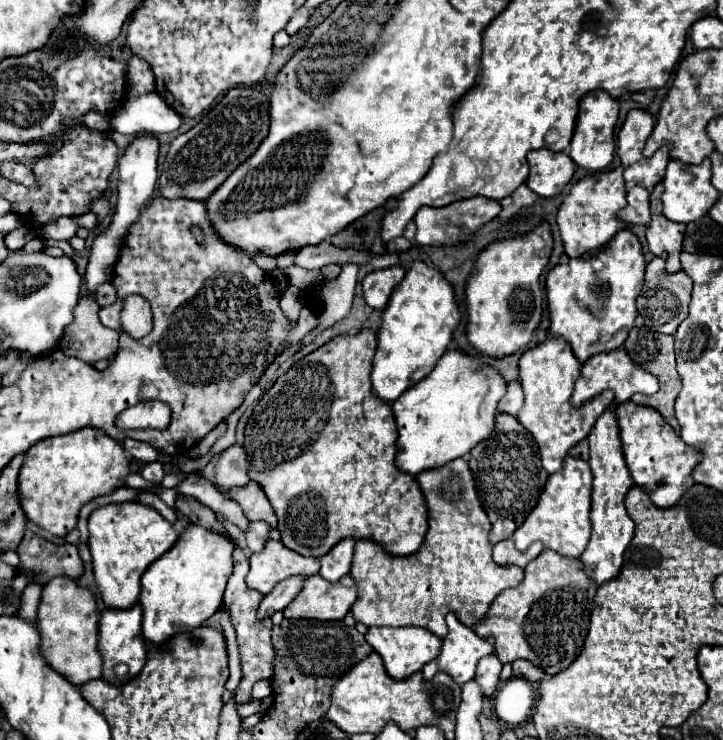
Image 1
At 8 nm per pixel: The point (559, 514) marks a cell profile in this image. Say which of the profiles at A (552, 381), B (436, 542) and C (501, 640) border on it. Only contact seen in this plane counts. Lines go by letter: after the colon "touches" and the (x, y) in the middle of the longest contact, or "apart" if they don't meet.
A: touches (561, 464)
B: apart
C: touches (560, 553)

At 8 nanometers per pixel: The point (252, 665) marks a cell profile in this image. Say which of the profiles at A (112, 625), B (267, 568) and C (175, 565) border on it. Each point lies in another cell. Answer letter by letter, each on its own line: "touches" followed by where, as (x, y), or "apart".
A: apart
B: touches (246, 582)
C: touches (229, 576)

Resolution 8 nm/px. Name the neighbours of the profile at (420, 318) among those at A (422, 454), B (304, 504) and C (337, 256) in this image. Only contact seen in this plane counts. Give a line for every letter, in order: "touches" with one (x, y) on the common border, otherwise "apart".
A: touches (423, 377)
B: touches (371, 371)
C: apart

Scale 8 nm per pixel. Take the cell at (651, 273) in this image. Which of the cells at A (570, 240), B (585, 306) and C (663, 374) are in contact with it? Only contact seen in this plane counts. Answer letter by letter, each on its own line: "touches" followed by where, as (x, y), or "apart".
A: apart
B: touches (641, 287)
C: touches (658, 330)

